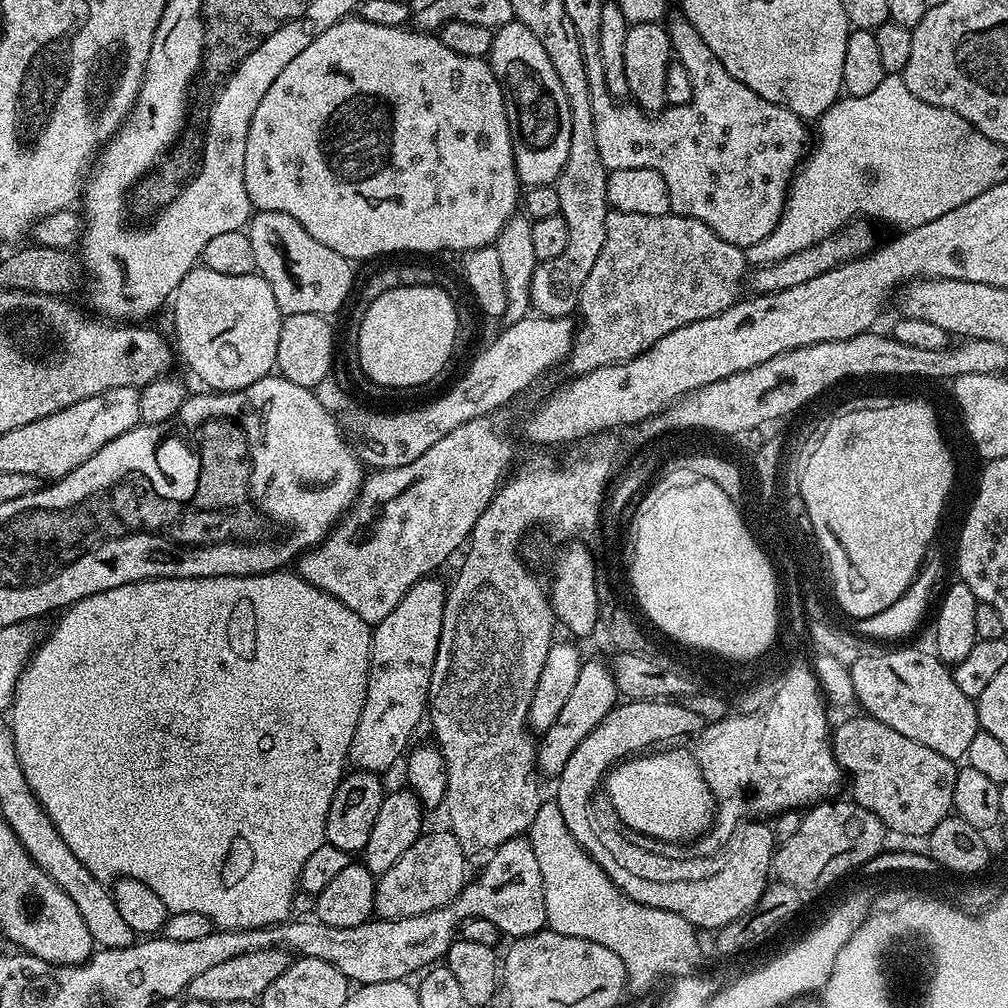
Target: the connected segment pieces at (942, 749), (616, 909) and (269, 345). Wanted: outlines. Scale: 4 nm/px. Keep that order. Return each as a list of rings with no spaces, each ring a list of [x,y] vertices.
[[[892,646],[889,652],[872,652],[869,654],[861,654],[856,662],[850,668],[852,673],[852,681],[854,682],[854,694],[856,695],[856,704],[859,705],[867,715],[873,716],[878,722],[886,722],[886,726],[898,730],[898,734],[902,734],[906,738],[911,738],[913,742],[922,742],[922,746],[930,746],[930,750],[934,750],[934,754],[942,754],[942,758],[950,758],[954,762],[960,762],[967,757],[970,750],[970,741],[974,739],[974,734],[980,728],[980,720],[976,717],[976,702],[970,698],[966,698],[966,694],[962,694],[962,690],[958,690],[958,682],[954,682],[952,677],[952,668],[945,664],[935,651],[928,650],[923,652],[920,648],[900,648],[904,646]]]
[[[555,802],[541,803],[538,814],[534,818],[532,827],[528,829],[526,833],[527,839],[531,840],[534,846],[534,858],[538,858],[538,870],[542,870],[542,890],[544,891],[544,905],[546,906],[546,918],[548,919],[547,927],[551,931],[558,934],[570,934],[574,938],[586,938],[590,942],[598,942],[602,946],[606,946],[606,950],[614,950],[614,954],[618,954],[618,958],[622,958],[622,966],[626,970],[628,975],[628,983],[626,985],[627,991],[632,994],[639,994],[655,982],[655,980],[661,978],[668,978],[671,972],[673,974],[683,973],[691,964],[696,964],[700,960],[700,940],[698,937],[697,929],[692,927],[690,922],[686,922],[686,918],[682,918],[678,914],[674,914],[670,910],[662,910],[661,908],[654,908],[652,906],[646,906],[645,904],[639,904],[630,899],[629,896],[623,892],[619,886],[604,873],[602,868],[598,866],[592,855],[588,853],[584,847],[579,844],[574,838],[574,834],[570,834],[570,830],[566,826],[566,818],[562,818],[562,810],[558,810],[558,806]]]
[[[197,266],[186,274],[186,278],[182,278],[182,282],[176,288],[174,295],[171,297],[170,300],[170,309],[172,308],[172,332],[176,335],[176,344],[174,340],[174,348],[175,351],[178,353],[179,359],[180,356],[184,359],[184,364],[186,367],[189,368],[190,371],[193,372],[194,375],[197,376],[198,379],[204,383],[204,386],[207,386],[209,389],[215,390],[217,392],[243,392],[246,386],[250,386],[254,382],[258,382],[264,376],[271,376],[273,375],[274,369],[276,368],[276,355],[278,354],[278,334],[282,330],[282,313],[280,311],[280,307],[278,306],[278,302],[274,298],[274,290],[270,290],[270,282],[266,282],[259,274],[253,274],[247,276],[246,274],[218,274],[218,270],[210,270],[209,268],[203,266]]]

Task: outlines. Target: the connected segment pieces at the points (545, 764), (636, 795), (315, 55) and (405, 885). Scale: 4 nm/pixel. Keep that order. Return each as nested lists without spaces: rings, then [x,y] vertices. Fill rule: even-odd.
[[[585,659],[578,670],[578,682],[574,682],[574,691],[570,693],[570,698],[566,698],[566,703],[562,706],[562,711],[558,713],[558,718],[554,718],[554,726],[546,730],[539,737],[536,745],[536,768],[541,773],[559,777],[566,762],[570,762],[570,754],[578,750],[578,742],[610,714],[610,710],[618,703],[618,693],[616,690],[616,673],[602,660]]]
[[[656,750],[649,760],[620,768],[620,772],[612,776],[612,797],[628,824],[636,824],[636,828],[644,828],[645,832],[657,836],[692,836],[692,832],[700,832],[700,828],[708,824],[708,819],[716,818],[716,799],[691,751],[684,756],[672,756],[667,750]]]
[[[359,18],[342,19],[334,26],[330,26],[330,30],[318,34],[318,38],[314,38],[314,42],[310,42],[310,46],[306,46],[306,50],[302,50],[302,54],[296,55],[284,67],[282,74],[278,74],[278,78],[274,78],[270,90],[266,90],[266,94],[262,94],[262,102],[258,102],[258,110],[254,110],[254,114],[250,118],[250,130],[246,134],[244,181],[246,182],[246,194],[256,212],[274,210],[278,214],[290,214],[290,218],[294,218],[304,227],[306,234],[310,234],[310,238],[318,238],[318,242],[322,242],[322,246],[330,246],[330,250],[342,254],[350,262],[368,262],[364,260],[370,259],[371,256],[384,256],[387,252],[457,252],[457,254],[463,254],[475,248],[495,245],[502,226],[506,226],[508,219],[517,211],[518,201],[522,196],[522,185],[520,179],[516,177],[516,167],[514,166],[512,132],[508,129],[504,92],[500,88],[500,83],[494,78],[492,67],[489,66],[487,59],[466,54],[454,54],[454,50],[450,50],[450,46],[443,44],[439,35],[431,32],[418,32],[408,26],[398,28],[374,26],[374,22],[366,22]]]
[[[451,830],[443,831],[425,831],[414,842],[414,846],[410,846],[410,850],[406,850],[406,854],[402,854],[402,858],[398,858],[398,862],[394,862],[394,866],[390,866],[390,870],[386,870],[375,881],[374,912],[379,919],[414,918],[435,908],[445,908],[463,890],[466,861],[462,846],[458,846],[458,838],[454,838]]]

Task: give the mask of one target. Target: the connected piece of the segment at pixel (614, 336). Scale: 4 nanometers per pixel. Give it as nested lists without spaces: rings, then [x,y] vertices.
[[[609,211],[602,254],[598,254],[594,270],[590,270],[586,282],[582,282],[580,287],[578,320],[580,316],[581,321],[576,339],[572,341],[572,355],[566,361],[567,367],[572,367],[571,371],[579,374],[621,364],[650,350],[650,346],[666,338],[666,334],[726,310],[741,299],[740,283],[743,280],[745,283],[749,268],[744,249],[726,242],[726,238],[718,238],[718,234],[714,234],[710,226],[698,222],[698,218]]]

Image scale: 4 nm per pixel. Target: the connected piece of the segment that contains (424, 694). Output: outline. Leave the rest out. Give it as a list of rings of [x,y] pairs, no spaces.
[[[425,578],[418,581],[412,589],[378,622],[372,629],[372,645],[368,651],[368,689],[358,726],[354,726],[354,738],[350,738],[348,764],[362,772],[384,774],[387,768],[401,763],[402,757],[413,743],[412,735],[416,727],[426,716],[430,678],[434,670],[434,658],[438,650],[438,638],[442,634],[442,614],[444,613],[445,585],[440,585],[436,578]]]

